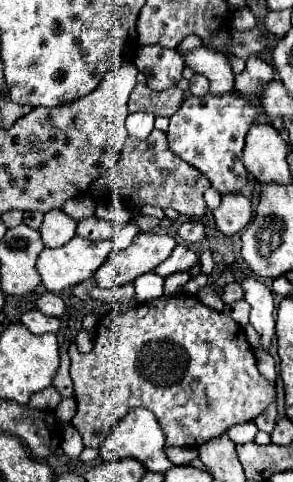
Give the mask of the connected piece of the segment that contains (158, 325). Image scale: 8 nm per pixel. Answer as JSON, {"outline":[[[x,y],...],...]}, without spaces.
{"outline":[[[178,292],[178,294],[170,294],[170,296],[160,296],[160,298],[152,298],[148,302],[142,302],[138,304],[136,308],[128,310],[128,312],[110,312],[102,318],[98,318],[98,324],[96,324],[96,332],[94,332],[94,348],[92,352],[88,354],[80,354],[76,344],[72,342],[70,344],[70,360],[72,360],[72,366],[70,366],[70,376],[72,376],[72,382],[74,382],[74,398],[76,398],[76,404],[78,404],[78,410],[76,410],[76,416],[72,418],[72,424],[80,430],[82,434],[82,440],[84,440],[84,446],[90,446],[90,448],[100,448],[104,438],[108,438],[108,434],[112,432],[112,428],[116,426],[116,422],[120,422],[132,408],[148,408],[156,414],[164,434],[166,434],[166,444],[168,446],[186,446],[186,448],[198,448],[202,446],[204,442],[208,442],[210,438],[216,438],[220,434],[224,434],[232,424],[238,424],[238,422],[250,422],[250,420],[256,420],[274,400],[276,400],[276,386],[266,380],[258,368],[256,368],[256,358],[254,358],[254,352],[246,340],[246,334],[244,334],[244,328],[238,326],[236,322],[232,322],[232,318],[228,318],[228,314],[224,312],[216,312],[208,306],[204,306],[200,300],[196,300],[196,296],[192,294],[186,294],[186,292]]]}

